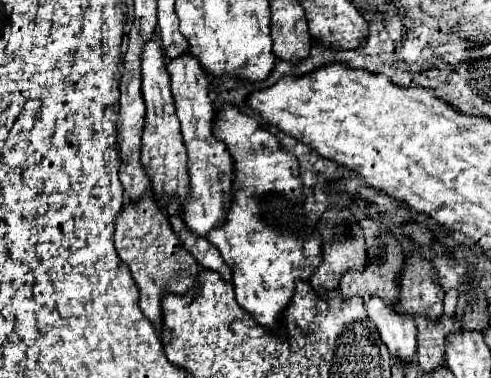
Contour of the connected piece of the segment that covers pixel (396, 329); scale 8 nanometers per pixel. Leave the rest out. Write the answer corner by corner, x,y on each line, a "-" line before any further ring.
368,299
368,317
378,327
382,341
386,343
392,357
402,361
412,361
416,353
416,323
410,315
398,315
384,299

